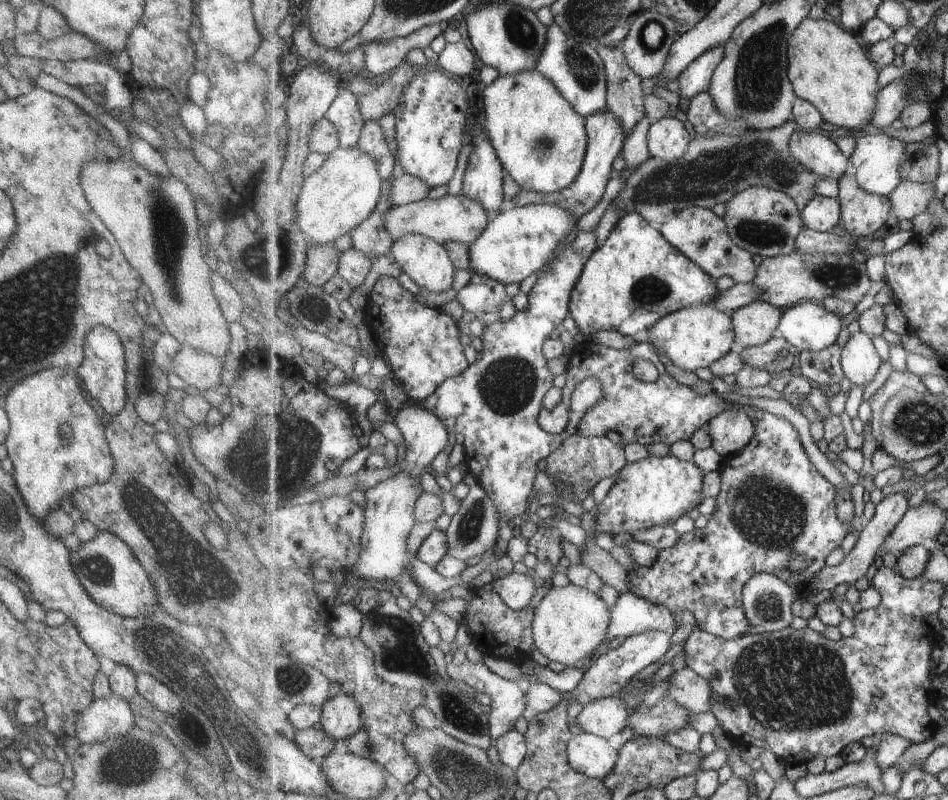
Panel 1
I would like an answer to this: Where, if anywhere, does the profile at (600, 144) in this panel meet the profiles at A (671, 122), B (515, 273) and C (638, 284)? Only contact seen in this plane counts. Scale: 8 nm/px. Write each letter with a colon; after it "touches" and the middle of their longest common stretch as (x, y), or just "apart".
A: apart
B: touches (551, 204)
C: apart

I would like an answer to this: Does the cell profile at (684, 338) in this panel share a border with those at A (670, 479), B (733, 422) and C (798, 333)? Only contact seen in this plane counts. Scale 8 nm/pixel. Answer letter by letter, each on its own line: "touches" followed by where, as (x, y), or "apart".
A: apart
B: apart
C: apart

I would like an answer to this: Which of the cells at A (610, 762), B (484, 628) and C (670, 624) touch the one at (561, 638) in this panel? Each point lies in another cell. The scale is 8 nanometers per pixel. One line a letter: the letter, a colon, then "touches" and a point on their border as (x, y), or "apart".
A: apart
B: touches (533, 618)
C: touches (608, 626)

